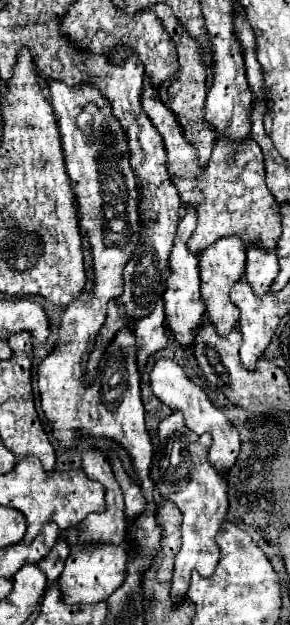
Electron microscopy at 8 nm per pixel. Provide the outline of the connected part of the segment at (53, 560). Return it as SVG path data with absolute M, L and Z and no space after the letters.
M60 536L60 538L56 540L56 544L52 546L52 550L48 552L48 556L44 556L44 558L38 562L40 568L42 568L42 570L46 572L46 576L48 576L48 584L62 574L62 568L64 568L64 562L66 562L66 558L68 558L68 552L70 552L70 546L68 546L68 542Z

